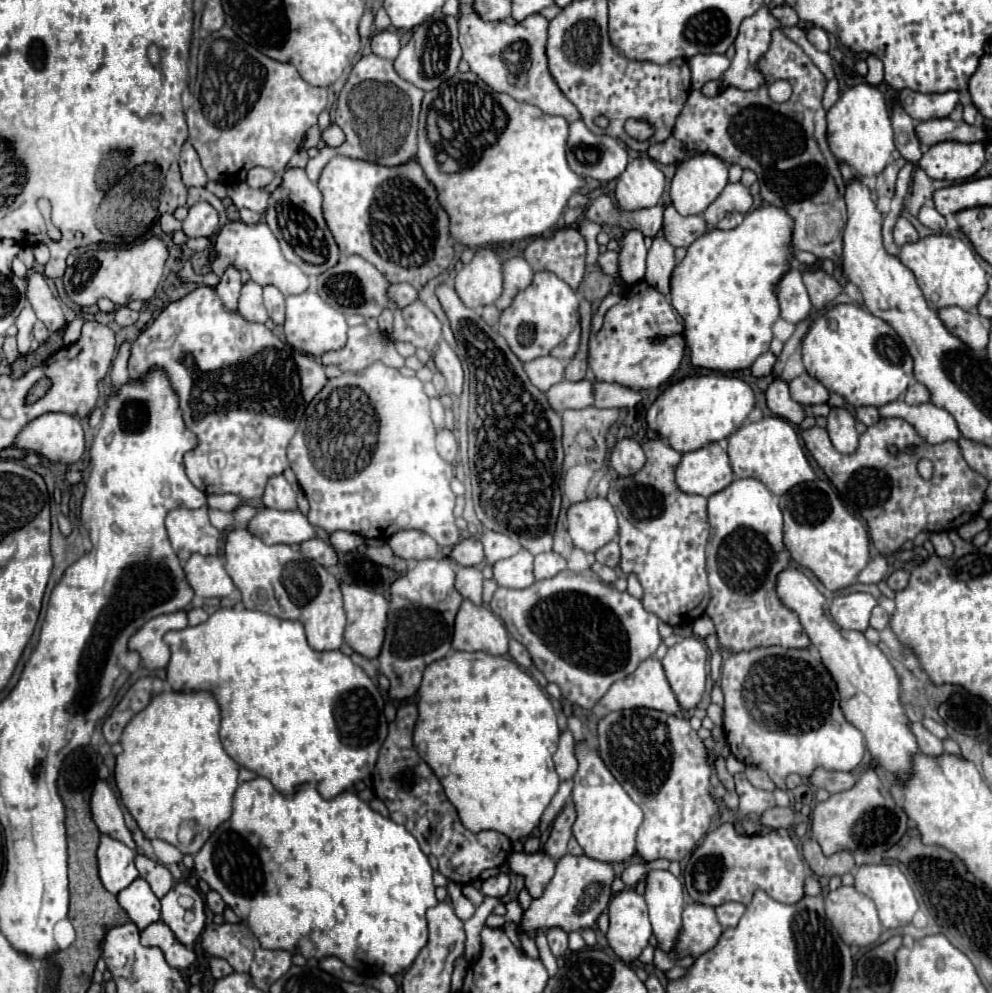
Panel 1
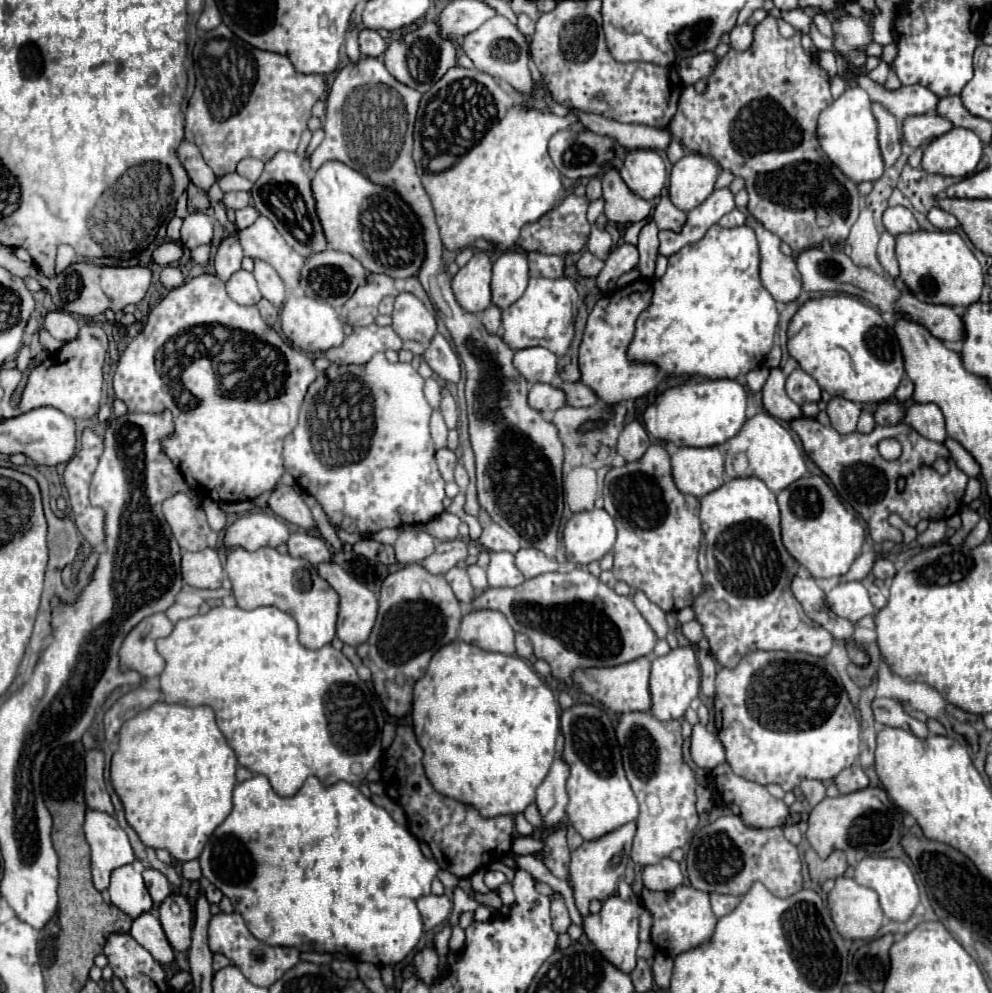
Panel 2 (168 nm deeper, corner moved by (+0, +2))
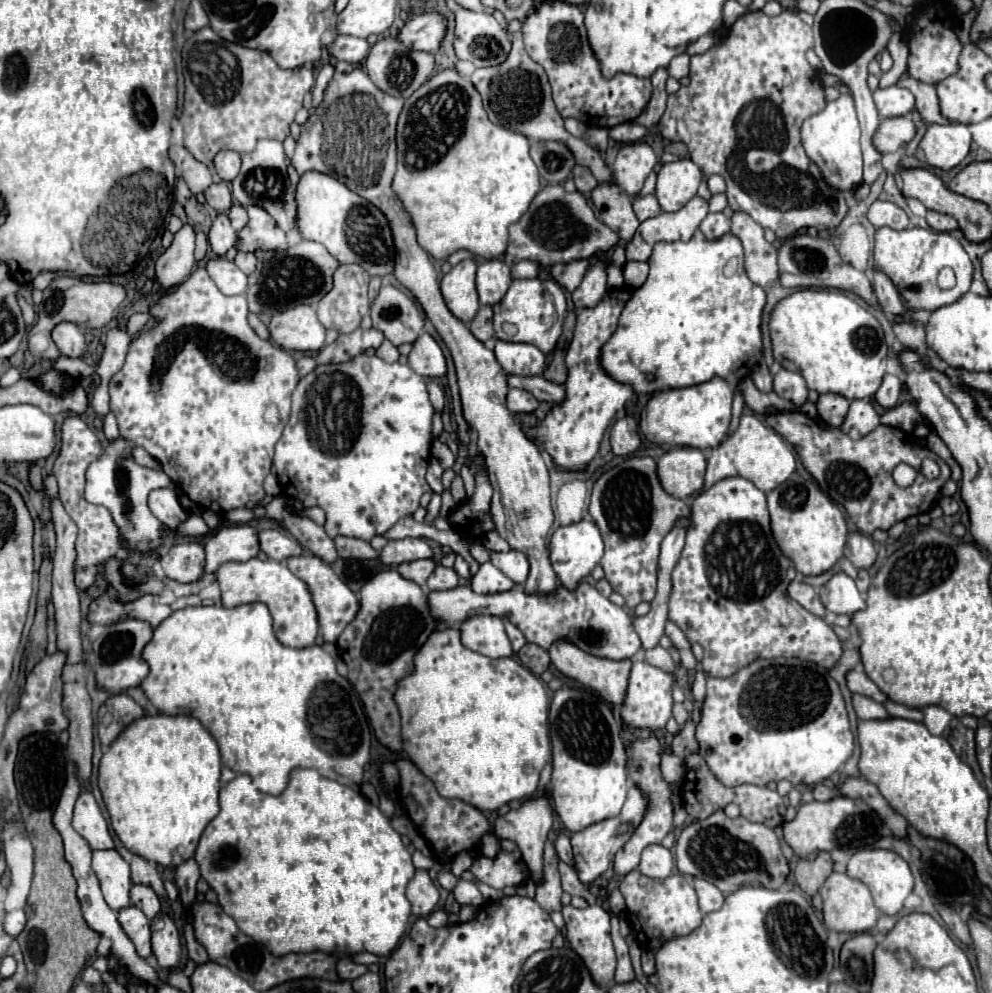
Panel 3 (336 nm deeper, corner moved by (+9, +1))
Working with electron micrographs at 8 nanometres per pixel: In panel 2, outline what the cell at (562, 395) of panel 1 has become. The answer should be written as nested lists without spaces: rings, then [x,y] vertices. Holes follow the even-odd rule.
[[[535,383],[529,389],[529,405],[541,413],[553,413],[557,409],[561,409],[565,405],[565,397],[563,391],[555,385],[543,385],[543,383]]]

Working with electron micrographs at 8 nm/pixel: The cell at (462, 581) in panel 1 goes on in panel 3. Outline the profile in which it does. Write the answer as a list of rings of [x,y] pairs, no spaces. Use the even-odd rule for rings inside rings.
[[[442,564],[436,566],[434,574],[428,578],[428,590],[452,590],[458,586],[458,576],[452,568],[444,568]]]

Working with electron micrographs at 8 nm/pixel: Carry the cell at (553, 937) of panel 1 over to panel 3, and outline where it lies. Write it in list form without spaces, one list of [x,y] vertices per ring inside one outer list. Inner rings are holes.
[[[548,840],[544,846],[544,872],[542,872],[542,882],[536,886],[536,896],[534,900],[546,910],[562,910],[562,888],[560,888],[560,874],[558,874],[558,856],[554,850],[554,844]]]

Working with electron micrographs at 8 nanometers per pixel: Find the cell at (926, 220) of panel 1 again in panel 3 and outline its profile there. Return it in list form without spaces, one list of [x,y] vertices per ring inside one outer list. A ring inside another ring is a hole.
[[[928,210],[928,214],[926,214],[926,222],[936,232],[950,232],[950,230],[958,228],[958,222],[952,216],[940,214],[940,212],[932,212],[932,210]]]

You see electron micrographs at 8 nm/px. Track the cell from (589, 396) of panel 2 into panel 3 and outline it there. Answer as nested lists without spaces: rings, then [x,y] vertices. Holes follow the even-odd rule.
[[[508,376],[508,386],[510,388],[522,388],[534,394],[538,400],[550,402],[550,404],[562,404],[566,398],[566,392],[560,384],[554,384],[542,376]]]

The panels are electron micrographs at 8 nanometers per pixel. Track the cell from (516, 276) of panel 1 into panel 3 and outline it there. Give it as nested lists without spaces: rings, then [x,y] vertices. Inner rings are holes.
[[[486,260],[480,262],[476,274],[476,288],[480,296],[480,304],[498,304],[506,290],[510,288],[510,266],[504,260]]]

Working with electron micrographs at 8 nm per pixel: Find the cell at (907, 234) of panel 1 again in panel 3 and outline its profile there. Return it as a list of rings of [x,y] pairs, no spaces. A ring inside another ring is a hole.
[[[876,200],[870,210],[868,210],[868,220],[876,226],[876,228],[882,228],[882,226],[888,226],[892,230],[906,230],[910,226],[908,222],[908,216],[902,208],[898,208],[896,204],[892,202],[882,202],[882,200]]]

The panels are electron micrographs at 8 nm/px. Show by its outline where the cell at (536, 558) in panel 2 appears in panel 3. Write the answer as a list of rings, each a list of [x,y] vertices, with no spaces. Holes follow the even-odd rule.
[[[508,550],[508,552],[490,552],[490,562],[498,566],[508,578],[512,578],[516,584],[524,584],[530,572],[530,564],[524,552]]]

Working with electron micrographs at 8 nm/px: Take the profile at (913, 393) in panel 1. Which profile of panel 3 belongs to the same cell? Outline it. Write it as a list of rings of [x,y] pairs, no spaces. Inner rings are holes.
[[[886,374],[874,398],[882,408],[894,408],[900,400],[900,394],[902,394],[902,380],[894,374]]]

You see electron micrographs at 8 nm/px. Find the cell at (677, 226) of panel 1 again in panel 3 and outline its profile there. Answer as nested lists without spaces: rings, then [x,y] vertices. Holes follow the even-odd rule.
[[[654,194],[644,196],[644,198],[636,198],[632,202],[632,208],[634,208],[634,212],[636,212],[636,216],[638,216],[640,222],[644,222],[646,218],[654,218],[654,216],[662,214],[662,208],[660,208],[660,204],[658,204],[658,200],[656,200]]]

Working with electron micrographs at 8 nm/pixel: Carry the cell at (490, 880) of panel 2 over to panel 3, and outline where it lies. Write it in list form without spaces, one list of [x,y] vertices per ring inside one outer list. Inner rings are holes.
[[[502,840],[502,850],[498,852],[496,860],[476,856],[470,872],[484,884],[492,888],[504,886],[518,886],[528,878],[528,868],[522,862],[522,854],[518,846],[510,840]]]

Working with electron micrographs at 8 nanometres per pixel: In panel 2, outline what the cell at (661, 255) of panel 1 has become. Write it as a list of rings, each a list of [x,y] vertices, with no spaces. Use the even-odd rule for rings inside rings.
[[[653,221],[645,223],[641,233],[639,233],[639,245],[637,245],[637,251],[639,251],[639,269],[641,269],[641,275],[647,277],[647,279],[653,279],[653,271],[655,271],[655,259],[657,259],[657,247],[659,247],[659,239],[657,239],[657,225]]]

